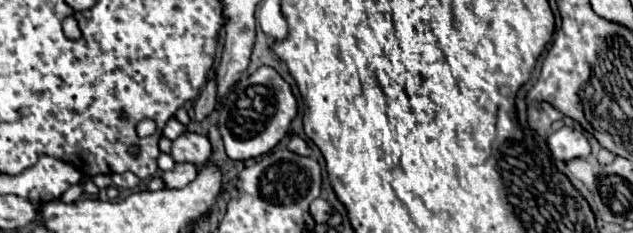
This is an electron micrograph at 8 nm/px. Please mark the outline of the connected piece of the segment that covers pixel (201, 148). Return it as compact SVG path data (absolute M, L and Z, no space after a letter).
M183 132L177 140L173 140L171 158L175 162L189 162L199 166L211 158L211 142L207 140L207 136Z

